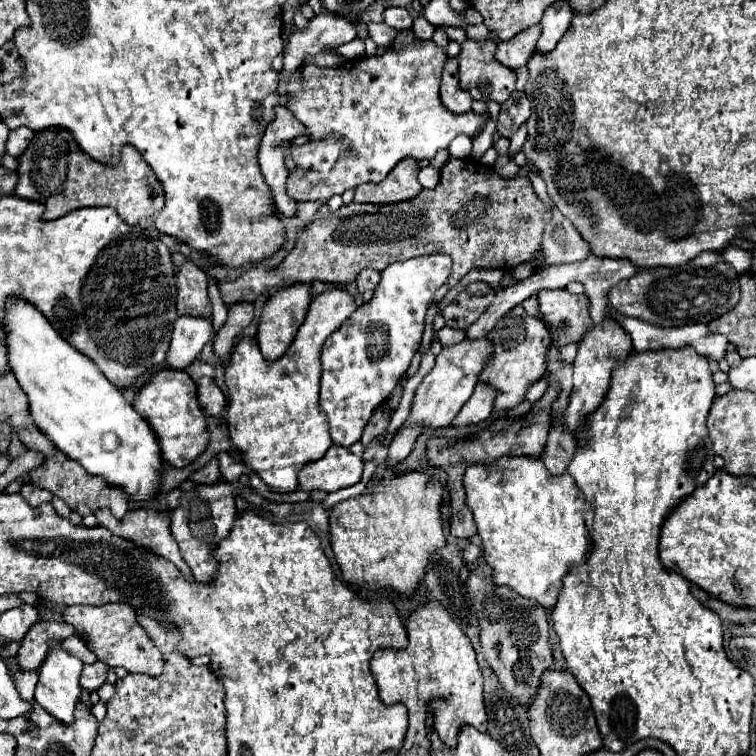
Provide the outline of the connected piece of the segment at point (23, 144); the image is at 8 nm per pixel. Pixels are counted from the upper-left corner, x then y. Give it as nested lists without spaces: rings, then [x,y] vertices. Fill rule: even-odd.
[[[19,127],[15,131],[9,133],[9,141],[7,141],[7,155],[13,155],[13,157],[19,157],[19,153],[23,153],[23,149],[27,149],[31,137],[35,133],[27,127]]]

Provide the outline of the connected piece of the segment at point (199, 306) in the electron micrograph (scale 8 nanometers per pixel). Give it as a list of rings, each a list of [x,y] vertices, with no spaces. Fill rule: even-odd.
[[[183,265],[177,275],[177,313],[211,319],[213,309],[207,295],[207,285],[209,279],[197,265]]]

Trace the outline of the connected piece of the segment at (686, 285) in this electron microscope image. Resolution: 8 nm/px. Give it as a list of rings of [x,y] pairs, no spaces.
[[[705,251],[681,267],[641,269],[633,277],[619,281],[607,293],[609,305],[627,317],[653,323],[657,327],[683,327],[687,323],[709,323],[731,311],[739,301],[739,273],[721,257]]]

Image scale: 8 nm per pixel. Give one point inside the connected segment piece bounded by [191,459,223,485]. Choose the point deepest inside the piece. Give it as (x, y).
(211, 473)

